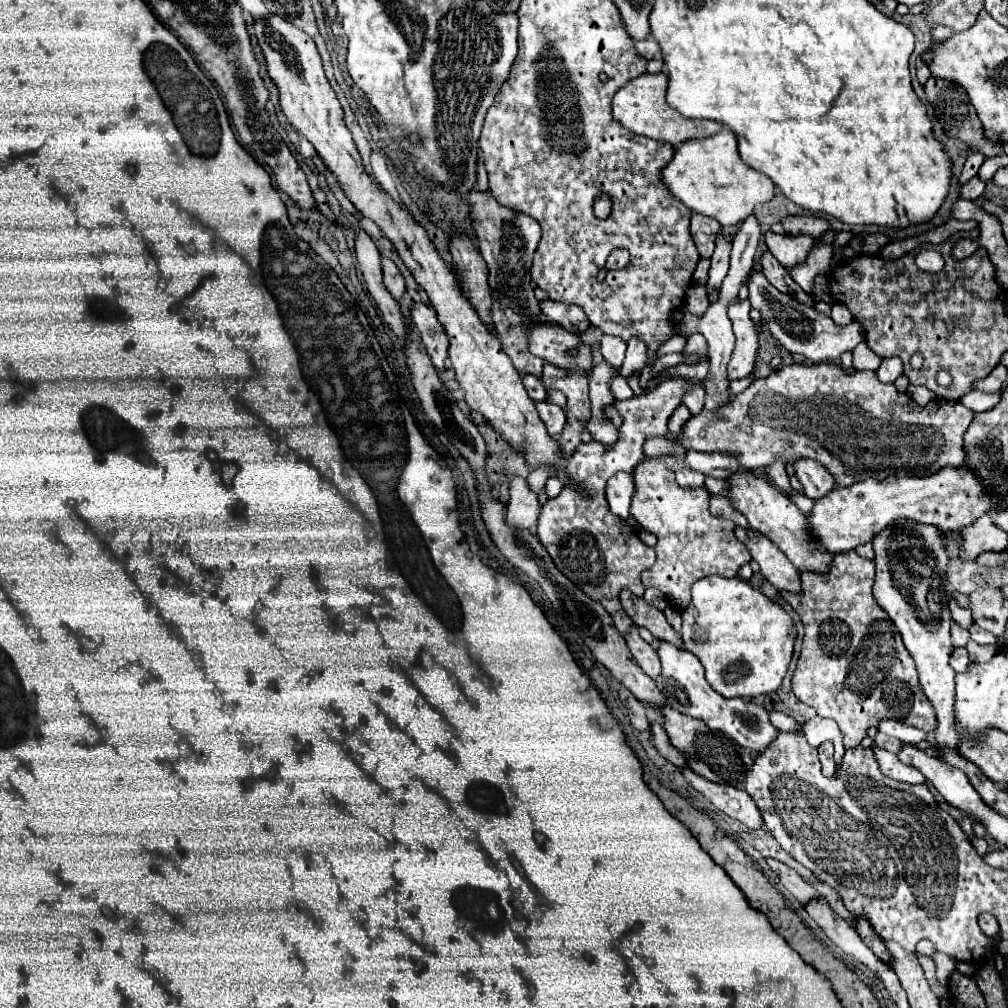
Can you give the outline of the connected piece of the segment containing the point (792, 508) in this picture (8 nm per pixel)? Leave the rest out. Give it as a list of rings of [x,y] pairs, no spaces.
[[[738,469],[732,477],[726,479],[726,497],[730,499],[732,507],[742,513],[750,527],[762,535],[766,535],[772,543],[776,543],[786,557],[796,565],[796,569],[812,569],[812,571],[828,571],[830,563],[832,563],[832,555],[822,555],[822,551],[818,551],[818,547],[814,547],[814,543],[810,543],[806,539],[806,515],[784,495],[780,493],[772,483],[768,483],[766,479],[758,477],[752,471],[746,469]]]

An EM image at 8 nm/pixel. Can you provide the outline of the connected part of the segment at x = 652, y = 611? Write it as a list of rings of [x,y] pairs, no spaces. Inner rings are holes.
[[[622,589],[620,591],[620,601],[622,601],[622,607],[626,611],[626,615],[638,625],[638,627],[646,627],[652,631],[652,635],[656,639],[666,639],[668,643],[674,643],[678,647],[682,647],[682,637],[680,633],[676,633],[664,613],[652,605],[648,605],[642,597],[636,597],[630,589]]]

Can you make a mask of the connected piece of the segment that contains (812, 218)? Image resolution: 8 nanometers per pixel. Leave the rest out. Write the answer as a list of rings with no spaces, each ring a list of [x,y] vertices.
[[[790,215],[782,219],[782,225],[784,231],[792,235],[810,235],[810,237],[818,237],[830,227],[826,217],[816,217],[816,215]]]

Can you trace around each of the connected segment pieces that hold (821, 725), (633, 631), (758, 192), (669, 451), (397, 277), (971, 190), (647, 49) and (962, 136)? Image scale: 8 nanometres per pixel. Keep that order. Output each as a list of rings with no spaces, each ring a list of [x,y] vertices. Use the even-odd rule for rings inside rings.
[[[816,715],[808,723],[804,723],[804,733],[812,747],[818,747],[824,741],[832,741],[834,743],[834,759],[836,759],[836,763],[840,763],[840,759],[844,755],[844,745],[842,745],[842,733],[834,719]]]
[[[632,625],[628,629],[628,633],[624,635],[626,643],[628,643],[628,649],[630,653],[634,655],[636,663],[642,667],[642,671],[646,675],[650,675],[652,679],[658,677],[658,671],[660,671],[660,663],[658,663],[658,655],[656,655],[656,649],[652,645],[648,645],[640,635],[638,635],[638,627]]]
[[[724,127],[718,135],[706,139],[688,139],[676,151],[672,161],[662,167],[662,183],[690,211],[716,219],[722,227],[742,223],[756,205],[774,197],[774,183],[742,163],[736,151],[734,133]]]
[[[668,437],[646,439],[646,447],[644,447],[646,457],[654,457],[654,455],[678,455],[678,457],[682,457],[684,453],[686,451],[682,447],[678,447],[676,443],[670,443]]]
[[[382,255],[382,275],[384,275],[384,285],[386,285],[386,289],[392,293],[392,297],[394,297],[396,301],[400,301],[400,297],[402,297],[402,293],[404,293],[404,289],[406,289],[406,287],[404,287],[404,279],[402,279],[396,263],[394,263],[392,259],[384,257],[384,255]]]
[[[972,177],[972,179],[962,187],[962,197],[964,197],[964,199],[974,201],[974,199],[978,199],[978,197],[982,195],[984,187],[986,187],[986,183],[984,183],[984,181],[980,181],[978,177]]]
[[[646,37],[642,41],[634,41],[634,47],[644,59],[656,59],[658,57],[658,43],[654,43],[652,37]]]
[[[930,77],[924,85],[924,91],[926,91],[926,97],[928,97],[928,103],[934,107],[934,115],[936,119],[942,123],[944,127],[944,133],[948,137],[954,137],[954,139],[960,139],[962,143],[968,145],[970,151],[974,153],[982,153],[984,157],[994,157],[994,155],[1000,155],[1003,152],[1003,146],[1001,143],[990,143],[984,133],[982,133],[982,125],[980,125],[980,119],[978,115],[974,113],[974,107],[966,95],[966,91],[962,91],[962,87],[958,87],[956,83],[950,83],[946,79],[934,79]]]

